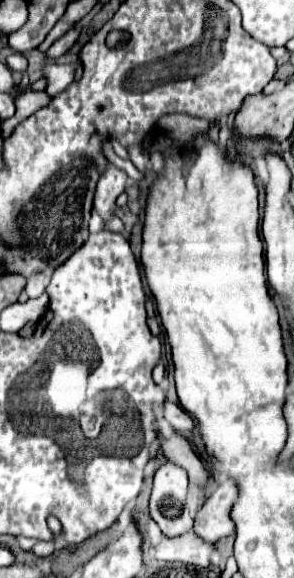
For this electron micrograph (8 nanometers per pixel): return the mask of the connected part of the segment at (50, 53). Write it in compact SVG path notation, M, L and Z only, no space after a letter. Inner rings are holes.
M70 29L64 37L60 37L48 51L46 51L46 59L48 61L54 61L54 59L58 59L60 55L64 55L70 47L72 47L72 43L78 39L78 29Z

